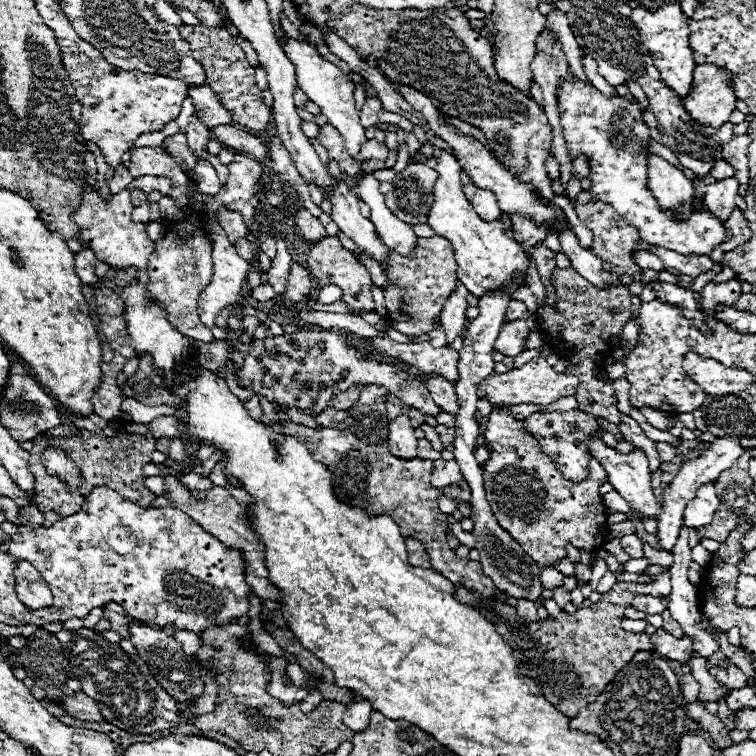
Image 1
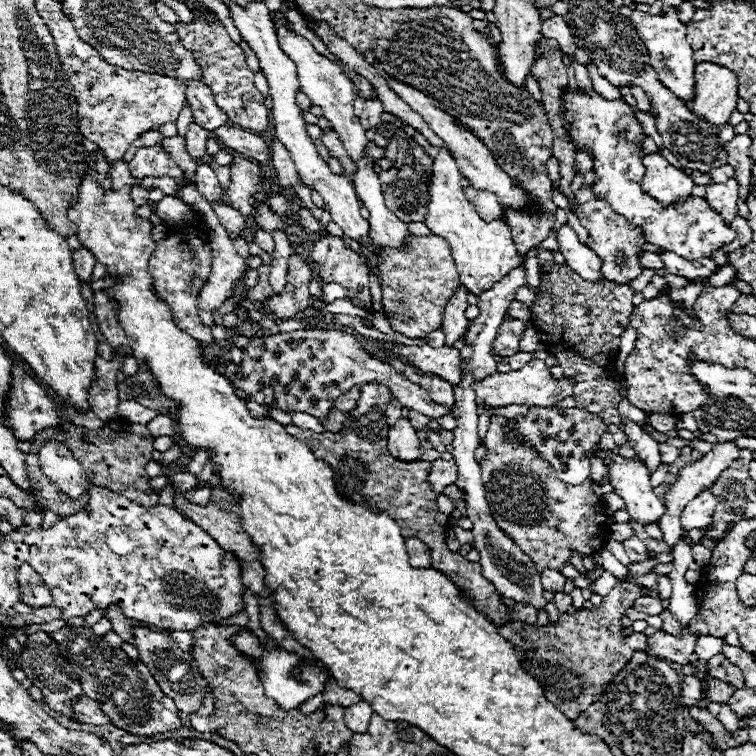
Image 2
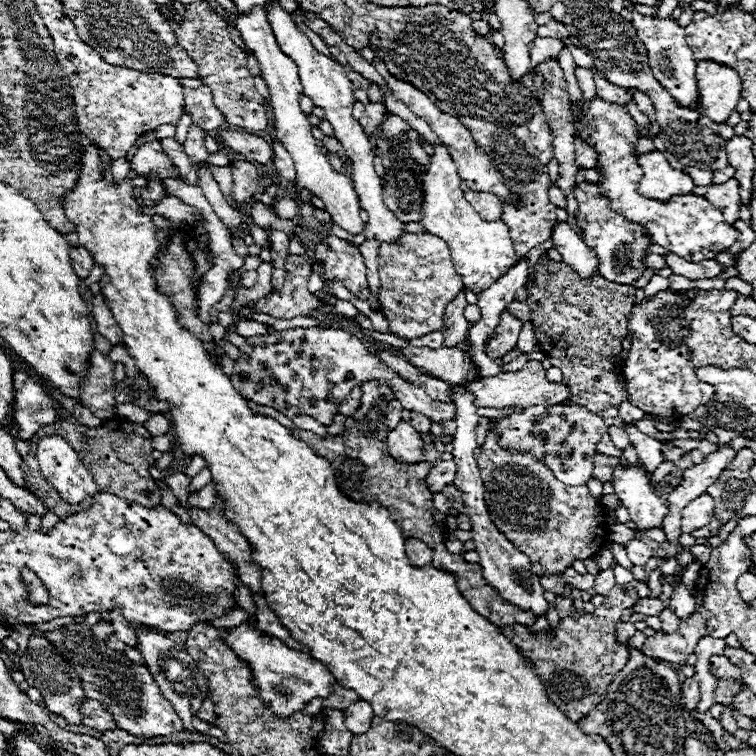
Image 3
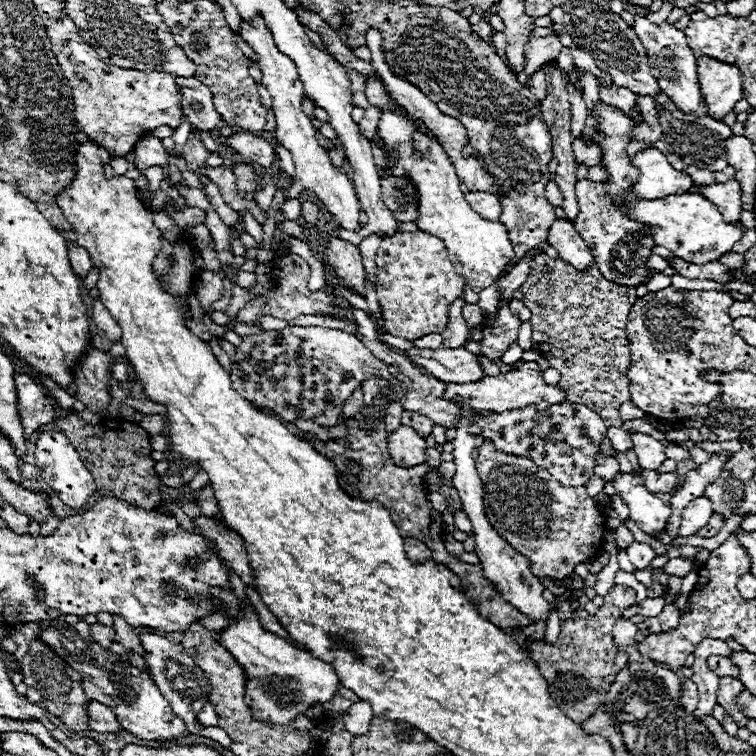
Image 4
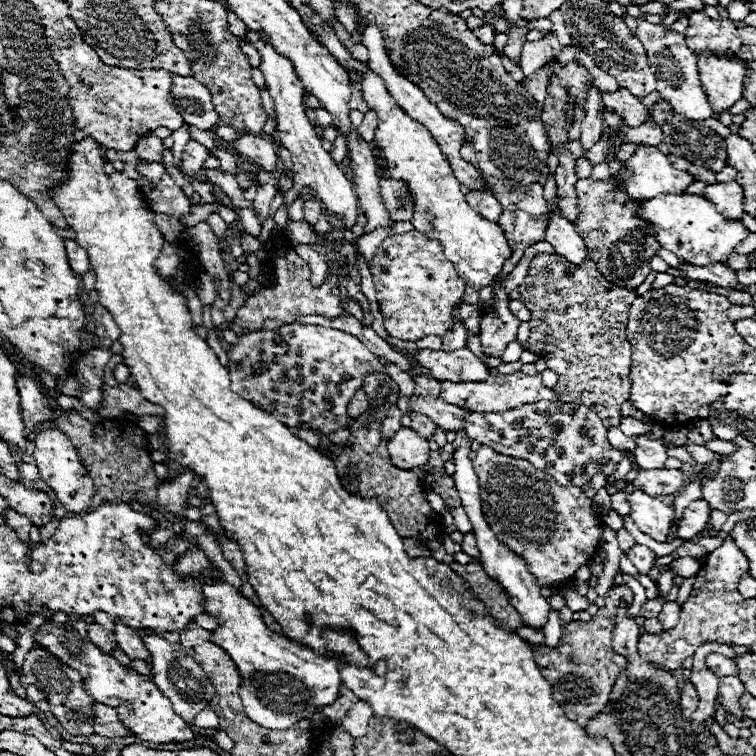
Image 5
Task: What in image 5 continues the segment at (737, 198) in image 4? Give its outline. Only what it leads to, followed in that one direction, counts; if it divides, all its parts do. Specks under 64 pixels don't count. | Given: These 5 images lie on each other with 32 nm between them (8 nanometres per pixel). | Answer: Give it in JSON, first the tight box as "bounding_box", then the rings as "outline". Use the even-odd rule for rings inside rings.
{"bounding_box":[704,182,744,220],"outline":[[[738,182],[708,184],[704,194],[706,200],[714,202],[716,210],[730,220],[740,220],[744,214],[744,190]]]}

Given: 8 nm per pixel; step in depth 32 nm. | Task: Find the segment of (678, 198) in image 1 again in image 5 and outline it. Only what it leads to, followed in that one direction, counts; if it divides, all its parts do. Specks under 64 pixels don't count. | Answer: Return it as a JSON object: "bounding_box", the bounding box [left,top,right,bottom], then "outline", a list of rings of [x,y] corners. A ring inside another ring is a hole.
{"bounding_box":[620,146,694,200],"outline":[[[638,146],[624,162],[620,180],[632,198],[650,200],[660,194],[680,194],[694,178],[684,170],[676,170],[658,148]]]}

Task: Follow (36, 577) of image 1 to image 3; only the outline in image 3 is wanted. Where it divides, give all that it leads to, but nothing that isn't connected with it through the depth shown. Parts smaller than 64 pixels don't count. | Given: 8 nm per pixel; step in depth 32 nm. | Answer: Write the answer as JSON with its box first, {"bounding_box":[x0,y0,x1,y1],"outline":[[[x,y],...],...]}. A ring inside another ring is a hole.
{"bounding_box":[22,568,48,604],"outline":[[[26,568],[26,570],[22,572],[22,578],[24,578],[24,582],[26,582],[28,590],[30,590],[30,600],[36,602],[36,604],[46,604],[46,602],[48,602],[48,600],[46,600],[46,598],[48,598],[48,592],[46,592],[46,588],[42,586],[42,582],[38,582],[36,574]]]}

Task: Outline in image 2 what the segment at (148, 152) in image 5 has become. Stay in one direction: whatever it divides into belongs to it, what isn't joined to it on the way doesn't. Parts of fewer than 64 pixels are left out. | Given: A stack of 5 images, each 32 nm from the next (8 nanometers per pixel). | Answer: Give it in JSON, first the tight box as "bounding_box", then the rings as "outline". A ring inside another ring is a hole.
{"bounding_box":[130,144,186,184],"outline":[[[160,144],[154,146],[142,146],[136,150],[134,158],[130,160],[130,172],[132,176],[170,176],[180,184],[186,184],[186,178],[182,170],[176,166],[176,162],[162,150]]]}

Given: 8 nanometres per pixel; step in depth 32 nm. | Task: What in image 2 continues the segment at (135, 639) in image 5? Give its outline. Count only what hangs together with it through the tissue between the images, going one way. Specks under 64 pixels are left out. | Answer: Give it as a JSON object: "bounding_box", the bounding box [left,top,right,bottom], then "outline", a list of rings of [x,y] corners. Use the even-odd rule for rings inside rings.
{"bounding_box":[106,606,132,644],"outline":[[[110,606],[106,610],[106,616],[112,622],[112,630],[122,638],[122,642],[130,642],[132,644],[132,622],[122,614],[122,610],[118,606]]]}

